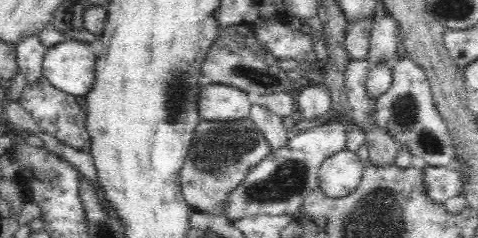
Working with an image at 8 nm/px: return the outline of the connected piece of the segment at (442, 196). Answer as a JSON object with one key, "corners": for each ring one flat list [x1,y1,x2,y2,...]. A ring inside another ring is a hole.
{"corners":[[428,166,422,167,422,181,426,187,426,195,434,203,444,204,460,192,460,175,453,166]]}

